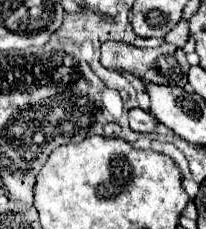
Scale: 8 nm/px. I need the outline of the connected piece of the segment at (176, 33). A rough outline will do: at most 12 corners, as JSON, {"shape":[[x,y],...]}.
{"shape":[[187,22],[165,36],[165,42],[183,48],[189,38]]}

